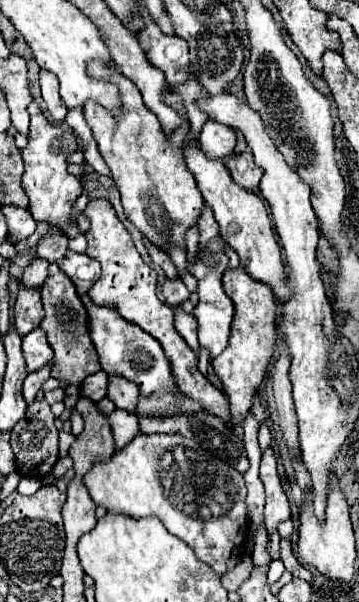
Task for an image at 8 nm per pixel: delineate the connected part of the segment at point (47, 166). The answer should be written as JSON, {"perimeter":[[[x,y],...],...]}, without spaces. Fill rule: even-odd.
{"perimeter":[[[44,112],[30,118],[30,134],[28,134],[28,146],[22,150],[24,158],[24,176],[22,176],[22,188],[26,190],[26,196],[30,198],[30,212],[34,220],[50,220],[50,224],[60,226],[68,238],[78,236],[78,228],[68,224],[72,204],[82,194],[80,180],[66,170],[66,158],[74,152],[78,146],[74,132],[62,126],[56,126],[46,118]]]}

